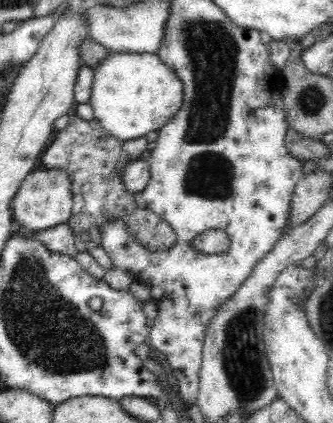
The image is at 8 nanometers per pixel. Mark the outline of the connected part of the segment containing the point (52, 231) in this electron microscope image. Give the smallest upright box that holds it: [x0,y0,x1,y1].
[16,224,78,257]

